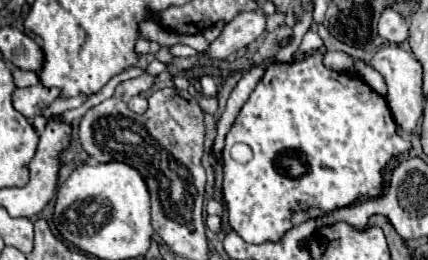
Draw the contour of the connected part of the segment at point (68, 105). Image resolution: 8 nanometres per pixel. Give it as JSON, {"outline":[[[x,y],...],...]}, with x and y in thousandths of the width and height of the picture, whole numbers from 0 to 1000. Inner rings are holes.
{"outline":[[[182,365],[182,373],[173,373],[173,381],[150,381],[150,388],[145,388],[145,381],[131,381],[124,396],[117,396],[114,412],[107,412],[107,419],[98,427],[98,442],[110,454],[131,450],[131,442],[140,442],[140,435],[187,412],[196,388],[201,388],[196,365]]]}

